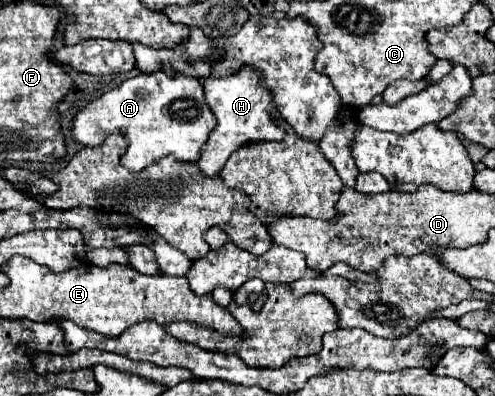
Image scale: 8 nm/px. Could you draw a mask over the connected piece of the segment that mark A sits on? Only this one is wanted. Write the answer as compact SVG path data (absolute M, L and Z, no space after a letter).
M157 71L131 77L99 99L89 101L75 113L71 133L77 143L93 147L101 145L109 133L119 131L129 141L121 163L129 171L141 171L167 155L175 155L177 161L195 161L213 127L215 117L205 103L201 81L185 75L169 77L165 71Z

